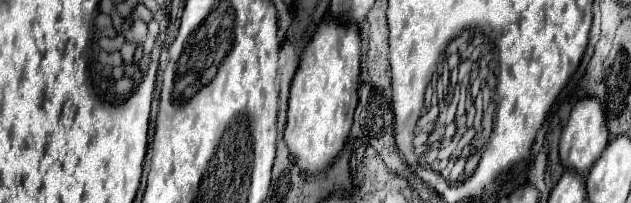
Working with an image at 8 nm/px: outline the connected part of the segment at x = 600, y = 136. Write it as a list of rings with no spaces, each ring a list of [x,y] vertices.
[[[584,97],[572,107],[568,131],[572,135],[572,141],[564,167],[584,175],[590,171],[608,143],[608,127],[598,99]]]

